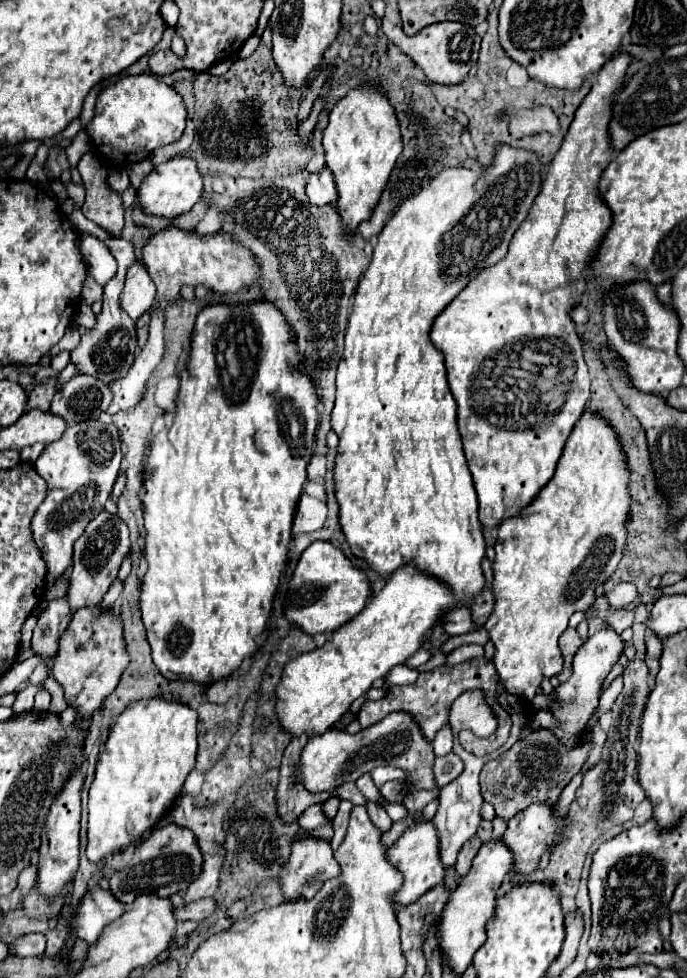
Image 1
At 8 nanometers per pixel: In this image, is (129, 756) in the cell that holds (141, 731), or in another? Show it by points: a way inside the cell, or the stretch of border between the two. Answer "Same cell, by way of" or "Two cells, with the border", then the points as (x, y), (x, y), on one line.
Same cell, by way of (130, 753)

